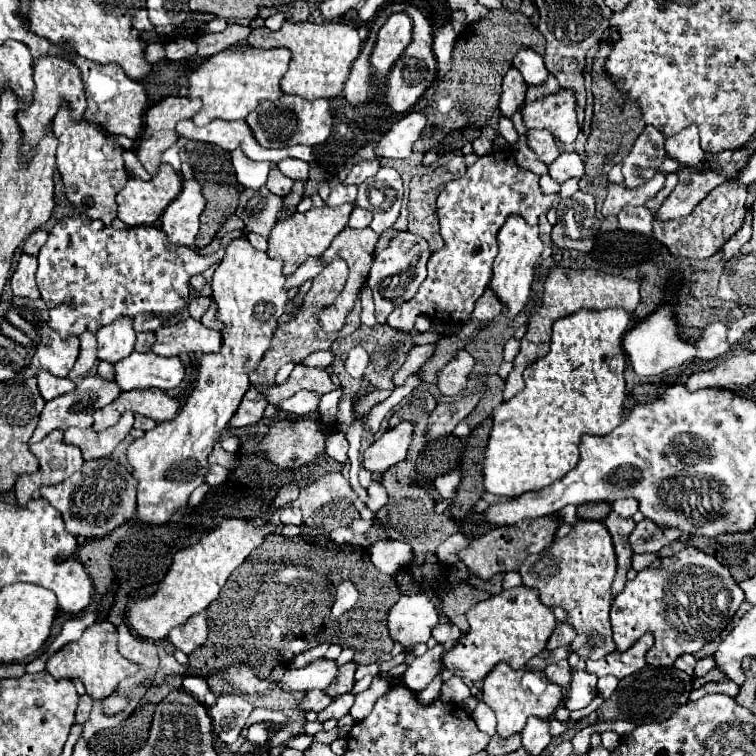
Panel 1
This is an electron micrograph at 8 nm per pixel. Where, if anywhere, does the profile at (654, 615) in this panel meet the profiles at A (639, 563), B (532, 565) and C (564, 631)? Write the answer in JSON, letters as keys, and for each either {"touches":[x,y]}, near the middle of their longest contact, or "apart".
{"A":{"touches":[648,565]},"B":{"touches":[611,624]},"C":"apart"}

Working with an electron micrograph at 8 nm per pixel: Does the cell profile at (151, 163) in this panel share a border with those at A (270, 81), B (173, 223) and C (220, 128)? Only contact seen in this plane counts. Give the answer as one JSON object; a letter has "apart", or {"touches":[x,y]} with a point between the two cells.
{"A":{"touches":[200,104]},"B":"apart","C":{"touches":[175,126]}}

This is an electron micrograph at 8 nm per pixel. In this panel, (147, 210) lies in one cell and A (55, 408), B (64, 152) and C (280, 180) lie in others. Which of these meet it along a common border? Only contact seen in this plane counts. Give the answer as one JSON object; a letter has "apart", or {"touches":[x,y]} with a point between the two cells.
{"A":"apart","B":{"touches":[117,194]},"C":"apart"}

